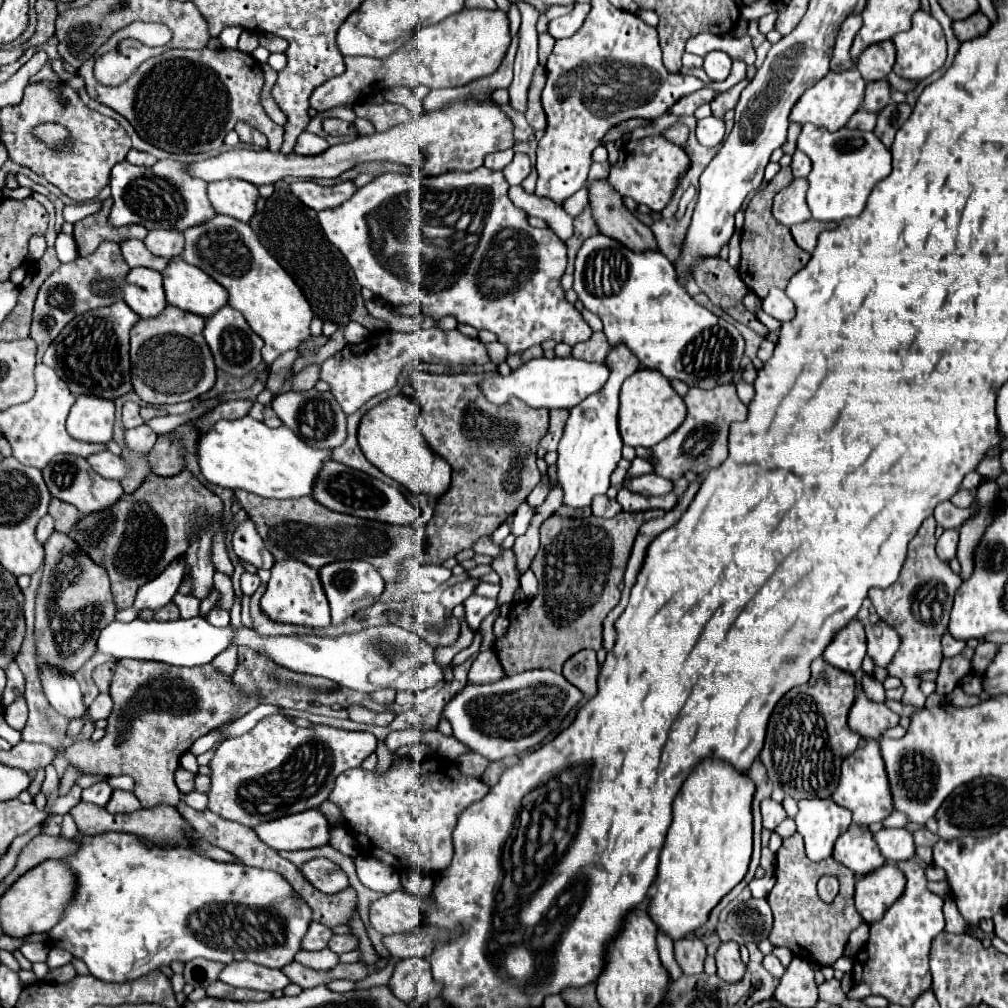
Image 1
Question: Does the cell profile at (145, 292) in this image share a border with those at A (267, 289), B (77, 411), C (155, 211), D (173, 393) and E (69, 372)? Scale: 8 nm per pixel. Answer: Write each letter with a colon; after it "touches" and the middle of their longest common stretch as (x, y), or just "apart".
A: apart
B: apart
C: apart
D: touches (155, 315)
E: touches (131, 308)

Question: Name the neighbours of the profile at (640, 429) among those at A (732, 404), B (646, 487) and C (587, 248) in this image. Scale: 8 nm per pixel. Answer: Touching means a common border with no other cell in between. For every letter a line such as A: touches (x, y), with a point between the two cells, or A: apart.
A: touches (679, 425)
B: apart
C: touches (656, 370)

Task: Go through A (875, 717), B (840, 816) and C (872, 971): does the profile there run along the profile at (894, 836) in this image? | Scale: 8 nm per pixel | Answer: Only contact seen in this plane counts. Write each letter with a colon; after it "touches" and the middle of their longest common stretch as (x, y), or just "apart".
A: apart
B: apart
C: touches (905, 860)

